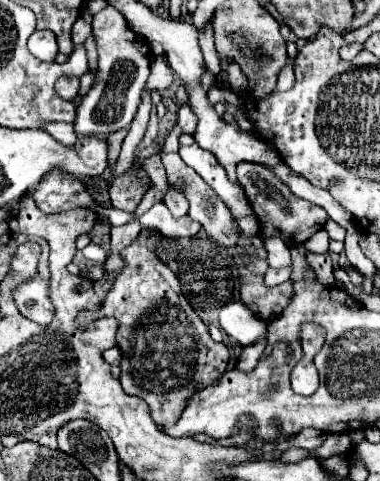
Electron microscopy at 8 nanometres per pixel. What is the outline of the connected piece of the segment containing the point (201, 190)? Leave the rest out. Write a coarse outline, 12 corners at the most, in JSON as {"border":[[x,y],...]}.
{"border":[[158,150],[168,182],[200,224],[234,224],[230,208],[176,152]]}

